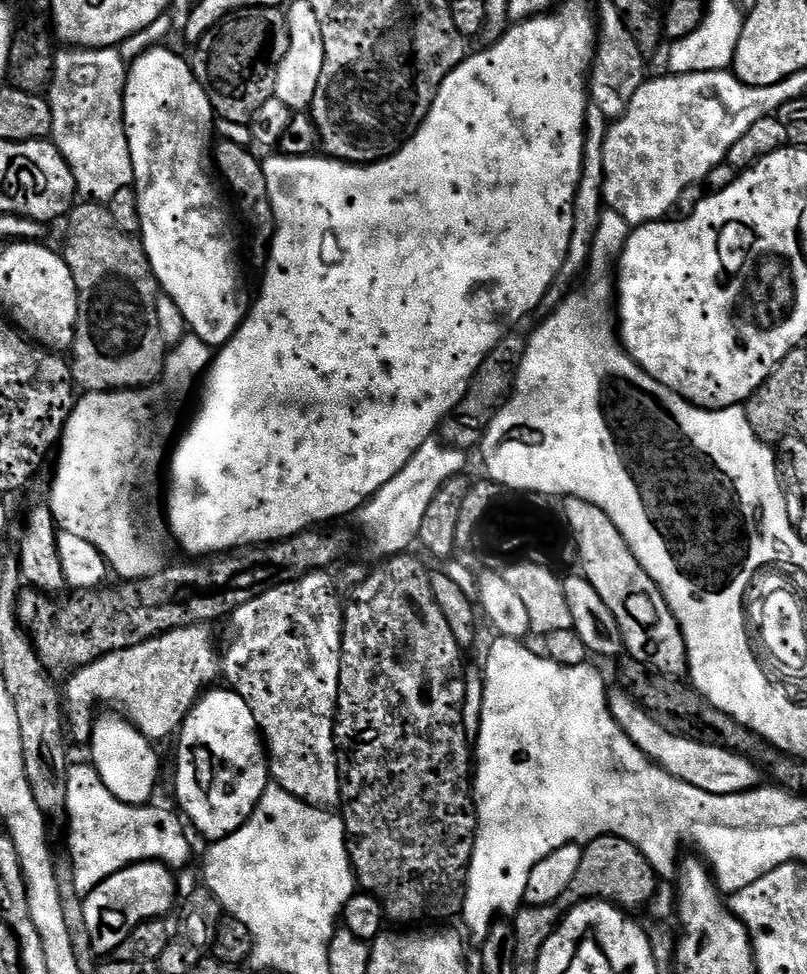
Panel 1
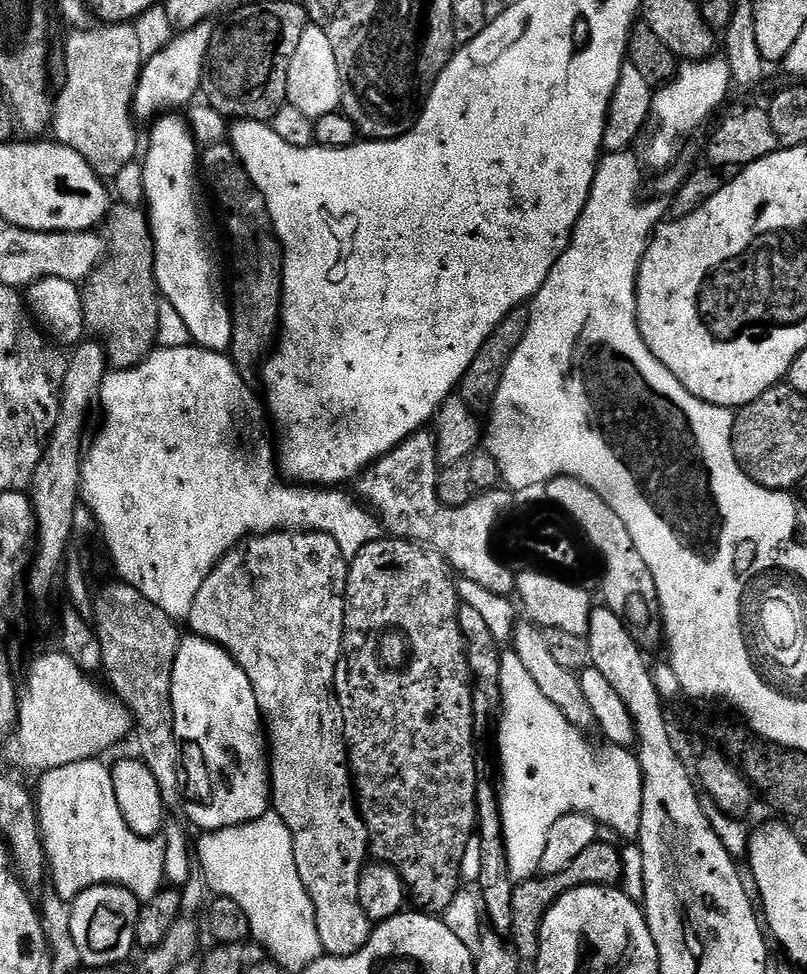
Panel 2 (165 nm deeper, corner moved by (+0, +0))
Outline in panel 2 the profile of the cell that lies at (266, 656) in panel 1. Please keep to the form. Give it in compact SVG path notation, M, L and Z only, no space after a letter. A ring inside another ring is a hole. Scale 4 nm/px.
M266 532L263 534L253 534L243 542L236 545L223 558L212 567L212 572L206 578L206 582L202 582L202 590L198 590L198 594L194 598L194 606L190 606L190 614L186 621L187 627L192 627L191 631L197 636L201 636L204 640L214 642L218 646L222 646L234 658L234 662L238 662L238 666L246 674L246 678L250 678L250 686L254 686L254 698L258 698L258 706L260 707L260 715L262 717L263 727L266 729L266 744L270 749L270 804L271 807L279 814L286 822L286 826L292 835L294 842L294 862L298 866L298 878L302 878L302 886L306 886L306 894L310 894L310 902L314 906L314 918L318 926L318 938L322 942L325 953L330 956L349 956L358 950L362 950L362 946L366 946L366 942L372 936L374 927L373 921L368 919L366 910L362 910L362 902L358 898L358 886L360 885L360 875L364 873L366 861L370 856L368 846L368 828L364 824L364 819L360 817L360 810L356 802L356 793L352 783L352 774L348 766L348 746L344 738L343 715L340 713L339 698L336 696L335 690L335 674L341 656L341 644L344 638L344 591L348 585L348 566L349 557L342 554L342 550L338 548L338 542L334 542L334 538L330 538L330 534L322 534L321 532Z

